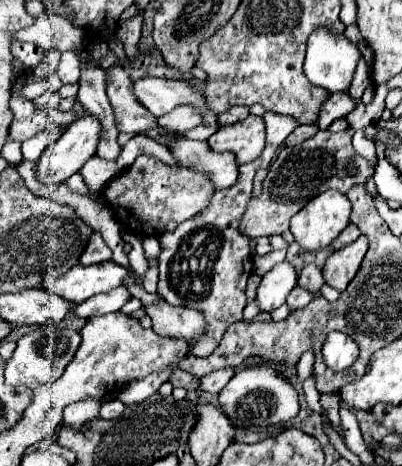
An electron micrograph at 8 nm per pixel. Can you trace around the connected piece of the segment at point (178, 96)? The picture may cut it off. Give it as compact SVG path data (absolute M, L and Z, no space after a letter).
M138 78L132 80L132 94L136 100L150 110L154 116L164 116L178 104L190 104L204 114L206 126L216 126L216 114L206 106L206 100L196 92L192 84L182 80L164 80L164 78Z

